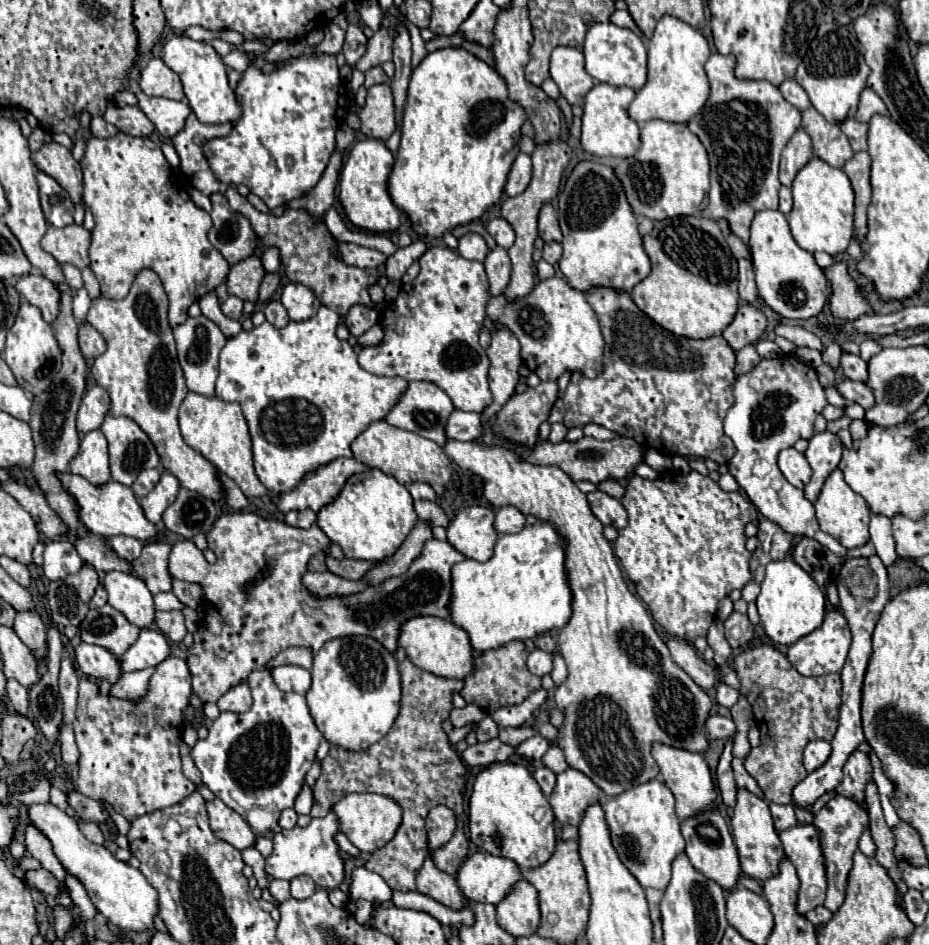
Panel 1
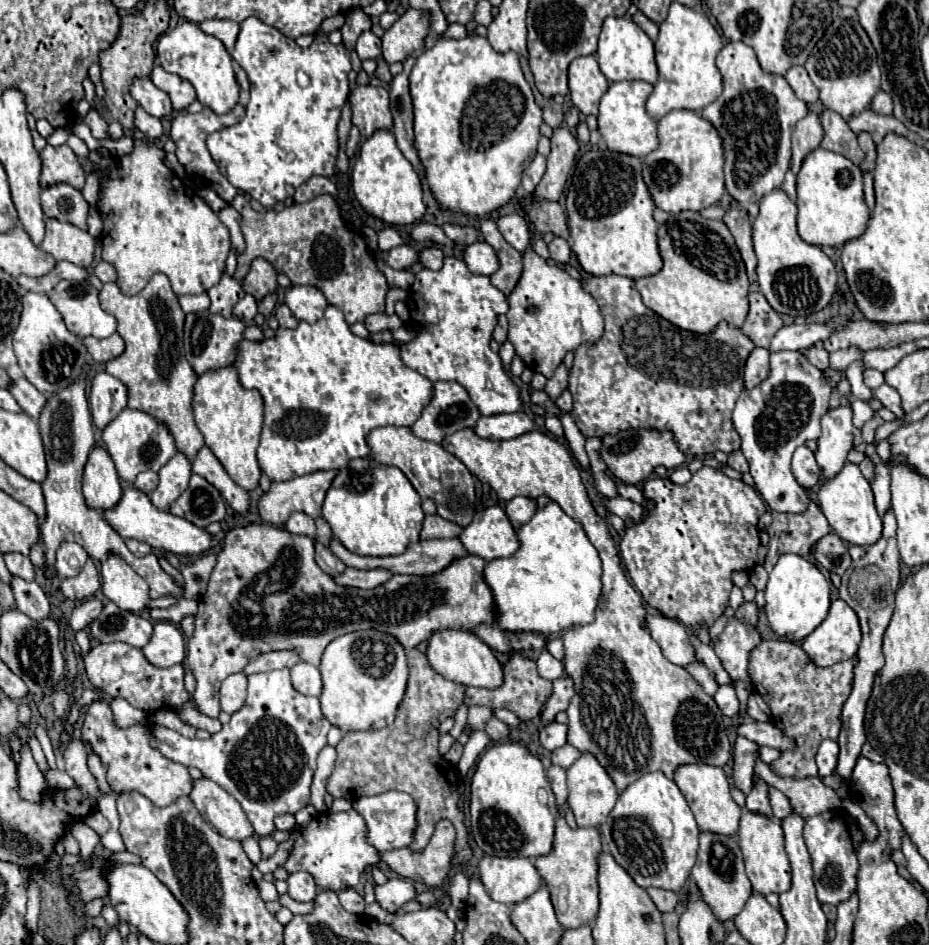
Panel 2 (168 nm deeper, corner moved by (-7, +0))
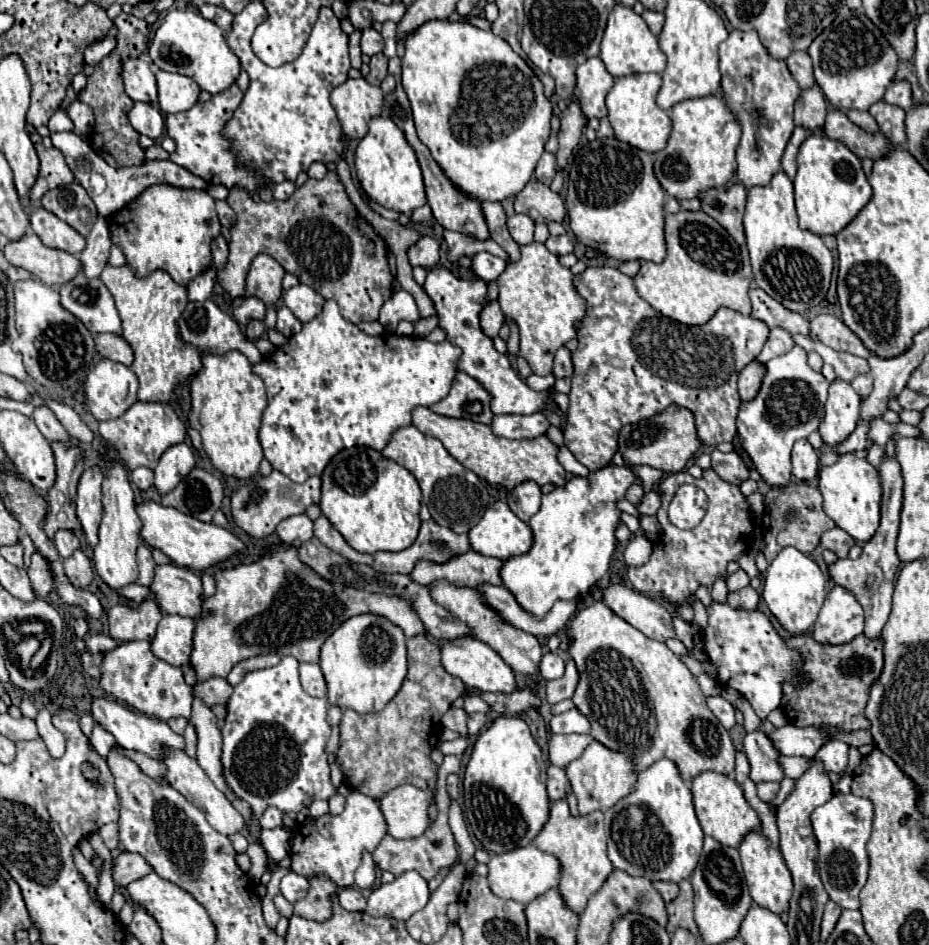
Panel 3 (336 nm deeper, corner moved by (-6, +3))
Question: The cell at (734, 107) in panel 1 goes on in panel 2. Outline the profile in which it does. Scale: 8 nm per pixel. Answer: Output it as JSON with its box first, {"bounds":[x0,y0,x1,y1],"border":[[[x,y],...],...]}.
{"bounds":[700,42,808,220],"border":[[[728,42],[716,56],[722,74],[724,92],[708,104],[700,116],[716,126],[724,146],[726,190],[732,200],[748,210],[750,220],[758,214],[764,192],[782,188],[784,174],[790,168],[790,138],[796,122],[808,114],[808,106],[796,98],[782,76],[764,74],[756,54],[744,42]]]}

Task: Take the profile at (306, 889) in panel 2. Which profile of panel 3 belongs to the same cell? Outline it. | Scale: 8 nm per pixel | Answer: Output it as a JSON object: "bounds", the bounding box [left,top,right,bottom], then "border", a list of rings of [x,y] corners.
{"bounds":[279,871,309,903],"border":[[[291,871],[291,873],[287,873],[287,875],[281,879],[279,891],[281,891],[281,895],[283,895],[287,901],[295,903],[295,901],[299,901],[299,899],[303,899],[303,897],[307,895],[307,891],[309,891],[309,879]]]}

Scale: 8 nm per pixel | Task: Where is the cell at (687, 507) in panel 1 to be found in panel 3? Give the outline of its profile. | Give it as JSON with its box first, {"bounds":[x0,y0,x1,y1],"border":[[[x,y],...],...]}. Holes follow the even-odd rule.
{"bounds":[627,469,753,603],"border":[[[705,469],[701,479],[695,479],[685,471],[671,473],[659,483],[659,491],[661,491],[663,505],[657,511],[657,519],[661,523],[663,535],[659,541],[653,543],[653,553],[651,553],[649,563],[645,563],[643,567],[629,567],[627,577],[633,585],[633,589],[637,589],[639,593],[645,593],[649,597],[667,595],[671,601],[683,603],[691,597],[691,593],[697,591],[697,587],[701,583],[711,587],[719,575],[727,577],[725,567],[729,561],[735,561],[743,555],[743,551],[745,551],[743,537],[751,537],[753,521],[751,521],[747,499],[741,495],[739,487],[723,481],[713,469]],[[683,483],[697,485],[709,497],[709,507],[707,507],[703,521],[691,531],[677,529],[667,519],[667,507],[675,495],[677,487],[681,487]]]}

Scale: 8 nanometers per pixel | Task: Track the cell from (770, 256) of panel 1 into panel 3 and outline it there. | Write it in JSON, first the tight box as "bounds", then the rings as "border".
{"bounds":[743,171,833,313],"border":[[[777,171],[769,185],[751,187],[747,191],[743,227],[753,279],[759,289],[797,313],[805,313],[825,299],[833,271],[833,255],[819,235],[799,229],[793,203],[793,181],[785,171]]]}

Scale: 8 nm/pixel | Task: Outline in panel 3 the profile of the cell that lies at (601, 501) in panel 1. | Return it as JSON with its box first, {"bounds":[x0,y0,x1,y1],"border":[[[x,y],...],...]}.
{"bounds":[637,489,661,515],"border":[[[651,489],[649,493],[645,493],[641,505],[637,505],[637,509],[639,509],[641,515],[655,515],[659,507],[661,507],[661,495],[655,489]]]}

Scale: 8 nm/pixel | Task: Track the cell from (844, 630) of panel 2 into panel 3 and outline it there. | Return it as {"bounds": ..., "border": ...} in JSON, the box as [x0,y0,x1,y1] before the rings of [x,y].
{"bounds":[813,585,863,645],"border":[[[835,585],[819,611],[813,637],[819,643],[843,645],[863,633],[863,607],[845,587]]]}

